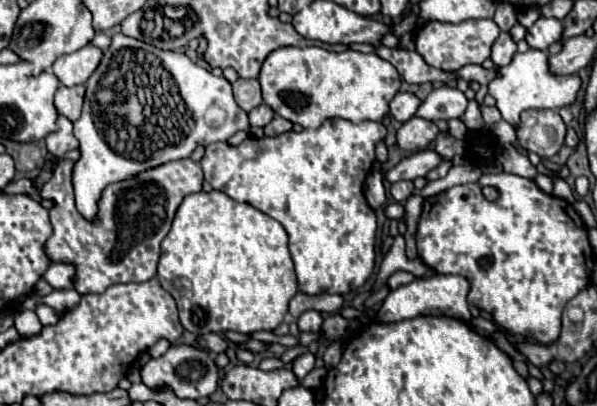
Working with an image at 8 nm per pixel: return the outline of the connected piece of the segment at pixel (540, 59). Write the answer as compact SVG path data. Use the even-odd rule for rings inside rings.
M528 49L526 53L516 53L512 63L500 67L500 77L488 85L488 93L496 99L496 107L502 113L502 119L512 127L520 125L520 113L528 109L560 109L576 101L580 91L580 77L568 75L558 77L548 71L548 55L544 51Z

